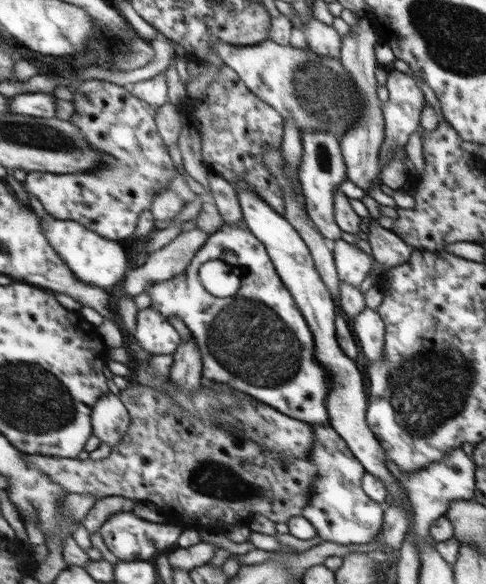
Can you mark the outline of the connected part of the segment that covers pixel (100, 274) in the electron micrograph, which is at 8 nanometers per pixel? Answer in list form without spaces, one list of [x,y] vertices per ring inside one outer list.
[[[35,197],[31,198],[30,207],[37,214],[37,217],[40,217],[41,231],[47,238],[49,245],[79,281],[106,289],[123,281],[129,265],[127,264],[127,253],[121,241],[105,239],[76,221],[55,219],[45,211],[43,204]]]

